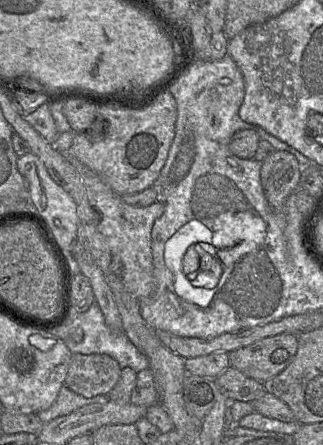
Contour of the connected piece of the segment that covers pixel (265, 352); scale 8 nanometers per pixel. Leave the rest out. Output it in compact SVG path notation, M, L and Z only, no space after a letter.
M282 333L229 352L229 360L247 377L265 383L294 360L297 349L298 335Z

